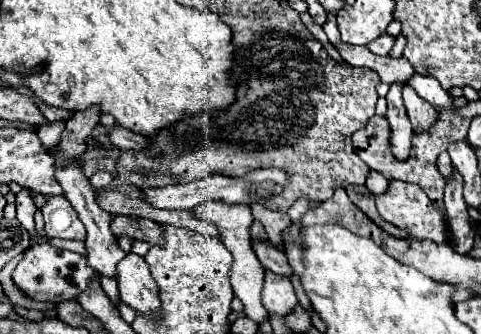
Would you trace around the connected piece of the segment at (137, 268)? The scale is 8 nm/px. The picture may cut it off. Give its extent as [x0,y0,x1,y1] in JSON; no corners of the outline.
[117,252,161,318]

